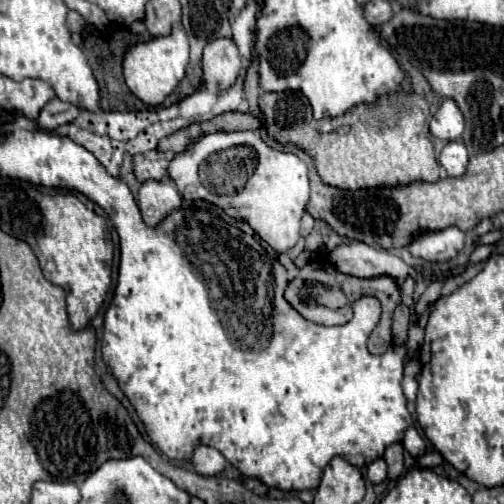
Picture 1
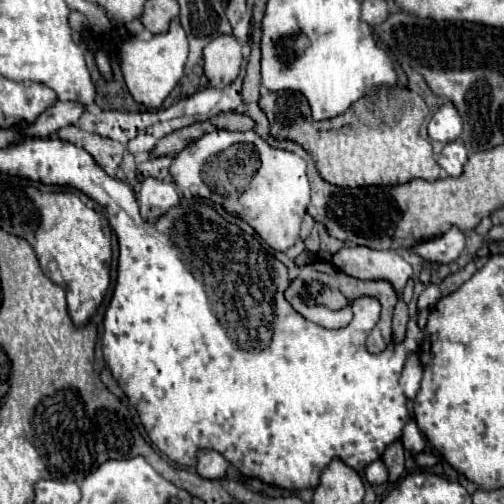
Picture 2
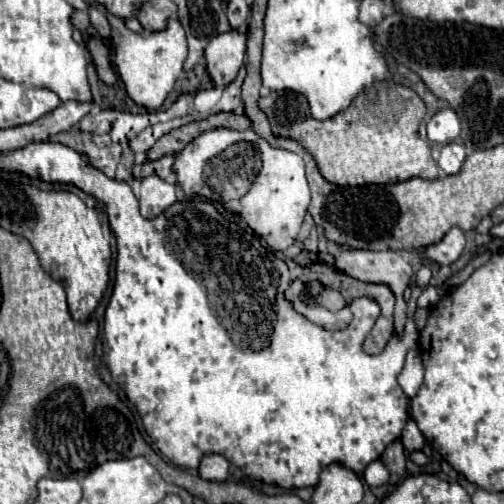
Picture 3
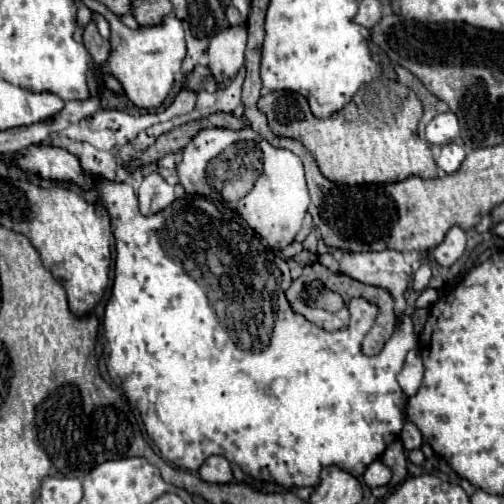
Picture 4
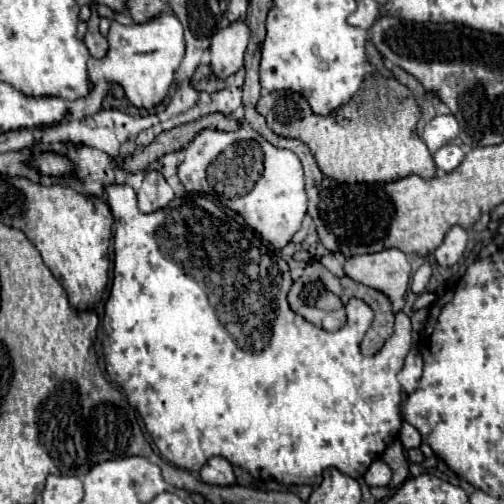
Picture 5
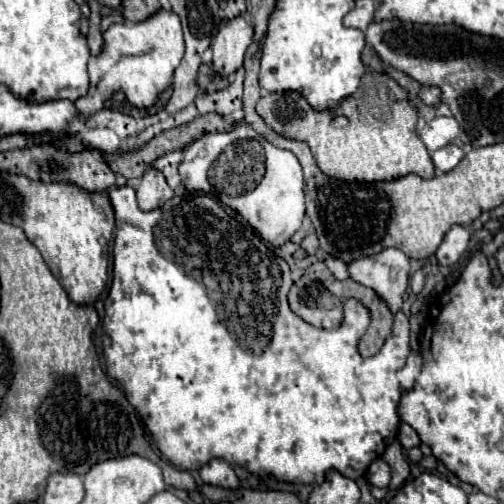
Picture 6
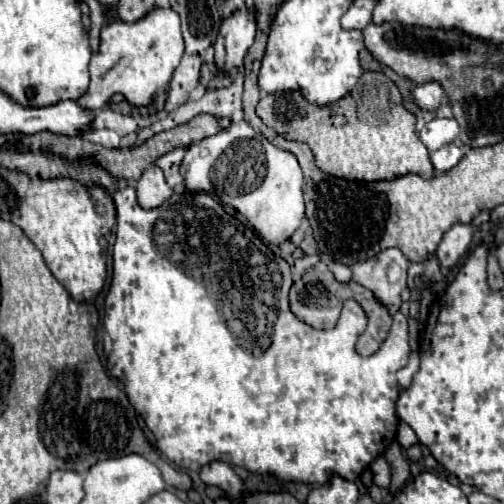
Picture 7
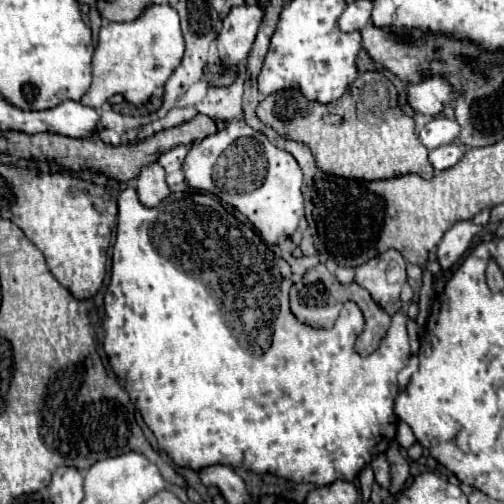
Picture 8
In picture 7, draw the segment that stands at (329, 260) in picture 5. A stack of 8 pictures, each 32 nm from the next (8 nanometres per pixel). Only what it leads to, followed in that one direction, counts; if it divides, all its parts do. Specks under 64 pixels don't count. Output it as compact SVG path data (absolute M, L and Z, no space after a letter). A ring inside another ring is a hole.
M332 262L332 264L330 264L330 270L332 270L332 274L334 274L340 282L348 282L348 280L352 278L352 270L350 270L346 264L342 264L342 262Z

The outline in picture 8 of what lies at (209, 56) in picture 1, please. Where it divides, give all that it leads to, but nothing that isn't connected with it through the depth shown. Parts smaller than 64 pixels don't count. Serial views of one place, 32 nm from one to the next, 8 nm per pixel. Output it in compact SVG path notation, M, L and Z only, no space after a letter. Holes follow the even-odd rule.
M254 2L246 6L236 6L222 22L222 30L216 38L218 42L218 58L220 64L230 68L240 64L256 38L256 30L262 22L264 10Z

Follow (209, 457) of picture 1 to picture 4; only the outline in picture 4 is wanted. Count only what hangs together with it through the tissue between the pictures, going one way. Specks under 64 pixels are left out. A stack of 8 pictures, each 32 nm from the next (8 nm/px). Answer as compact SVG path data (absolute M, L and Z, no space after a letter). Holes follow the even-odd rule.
M222 456L206 458L204 464L200 466L200 478L206 482L218 482L218 484L232 482L232 470L228 460Z

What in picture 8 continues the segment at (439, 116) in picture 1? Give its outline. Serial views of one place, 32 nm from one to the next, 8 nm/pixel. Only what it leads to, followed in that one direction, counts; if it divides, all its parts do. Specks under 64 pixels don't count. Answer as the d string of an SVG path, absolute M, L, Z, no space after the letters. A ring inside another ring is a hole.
M434 118L420 130L420 140L428 150L434 150L454 142L458 138L458 132L460 132L460 126L456 124L456 120Z

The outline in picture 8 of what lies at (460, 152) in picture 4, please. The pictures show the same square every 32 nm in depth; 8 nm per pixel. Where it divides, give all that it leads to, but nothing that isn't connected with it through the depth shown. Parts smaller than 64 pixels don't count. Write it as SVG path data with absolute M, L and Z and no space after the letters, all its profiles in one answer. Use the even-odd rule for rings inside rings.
M446 144L446 146L440 146L440 148L430 152L430 162L432 162L434 170L448 170L462 158L462 154L464 152L460 146Z

